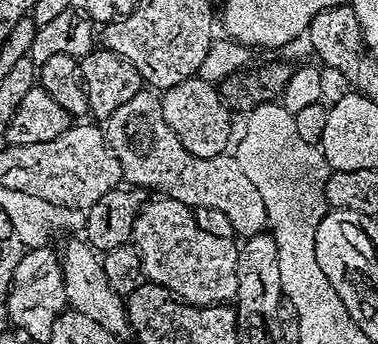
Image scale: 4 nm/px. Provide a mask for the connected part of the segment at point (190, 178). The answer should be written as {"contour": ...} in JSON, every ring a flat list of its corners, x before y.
{"contour":[[143,92,132,96,128,104,116,108,116,112,108,119,104,133,119,163,120,174,127,178,129,185,143,191,162,189,163,195,182,202,185,206,197,208,207,206,216,208,216,212,224,212,228,220,232,220,235,235,261,235,267,228,266,214,268,204,261,198,255,185,234,160,229,162,221,157,197,158,180,144,176,132,168,128,168,120,164,120,162,103,153,93]]}

